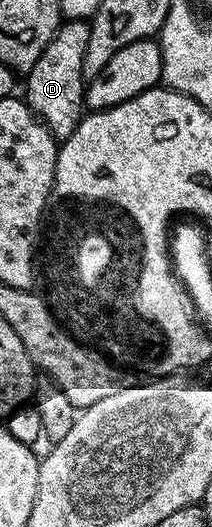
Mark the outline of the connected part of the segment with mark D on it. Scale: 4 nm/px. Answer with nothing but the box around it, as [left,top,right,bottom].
[26,19,90,141]

